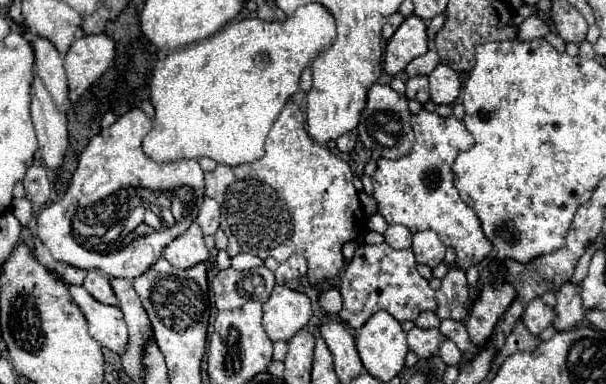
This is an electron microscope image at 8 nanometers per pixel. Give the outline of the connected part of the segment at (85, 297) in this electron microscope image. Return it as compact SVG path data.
M70 286L70 294L88 320L90 336L122 356L128 346L128 326L122 310L118 306L100 304L82 286Z

